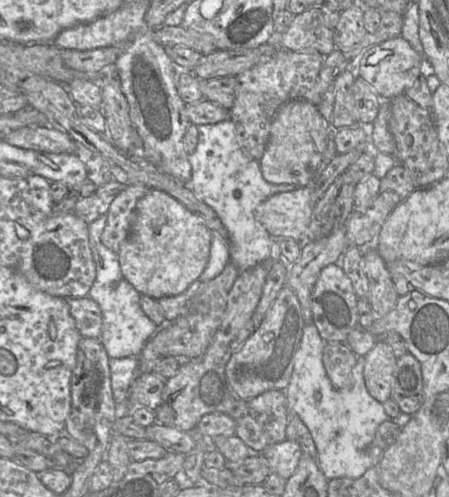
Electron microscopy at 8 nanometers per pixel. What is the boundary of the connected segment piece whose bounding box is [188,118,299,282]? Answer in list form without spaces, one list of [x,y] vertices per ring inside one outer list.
[[[230,118],[215,124],[196,126],[198,143],[188,155],[192,174],[189,188],[196,198],[214,210],[228,231],[228,240],[212,232],[209,260],[199,277],[201,282],[206,282],[217,277],[229,262],[242,272],[262,262],[274,261],[277,256],[276,239],[255,218],[255,210],[270,196],[293,191],[299,186],[268,183],[262,176],[259,162],[241,149]]]

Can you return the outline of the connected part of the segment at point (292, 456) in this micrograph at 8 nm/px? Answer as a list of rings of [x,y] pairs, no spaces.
[[[284,440],[259,454],[267,460],[272,473],[288,480],[295,473],[303,451],[297,441]]]

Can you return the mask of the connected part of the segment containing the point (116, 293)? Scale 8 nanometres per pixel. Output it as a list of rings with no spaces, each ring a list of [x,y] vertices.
[[[103,214],[89,224],[89,245],[96,267],[96,277],[89,296],[102,311],[101,342],[109,358],[138,357],[157,325],[143,312],[140,305],[140,293],[124,278],[118,260],[118,254],[101,242],[101,235],[107,222]]]

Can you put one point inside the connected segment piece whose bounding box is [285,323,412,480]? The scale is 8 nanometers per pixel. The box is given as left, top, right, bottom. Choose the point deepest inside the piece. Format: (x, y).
(343, 422)

